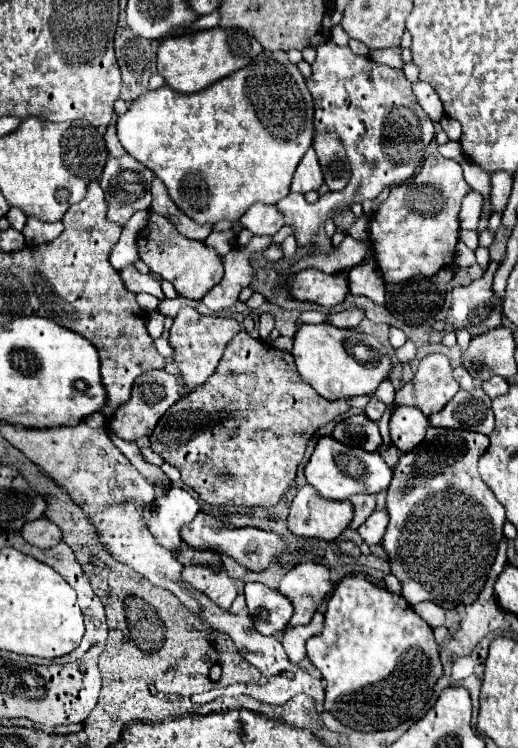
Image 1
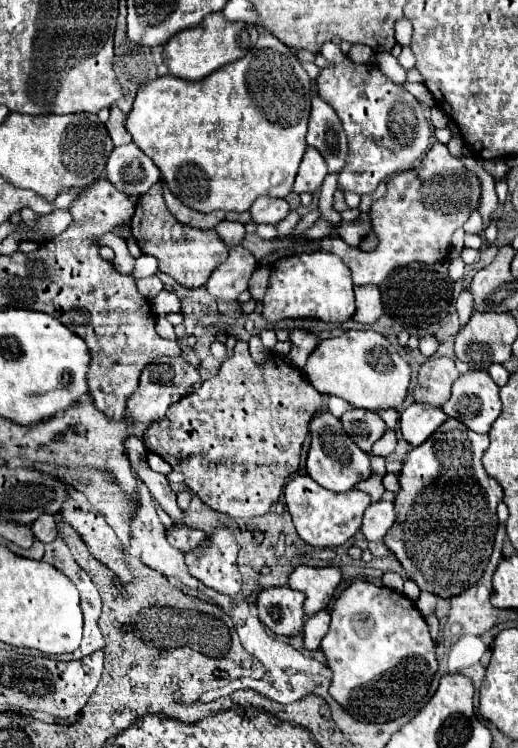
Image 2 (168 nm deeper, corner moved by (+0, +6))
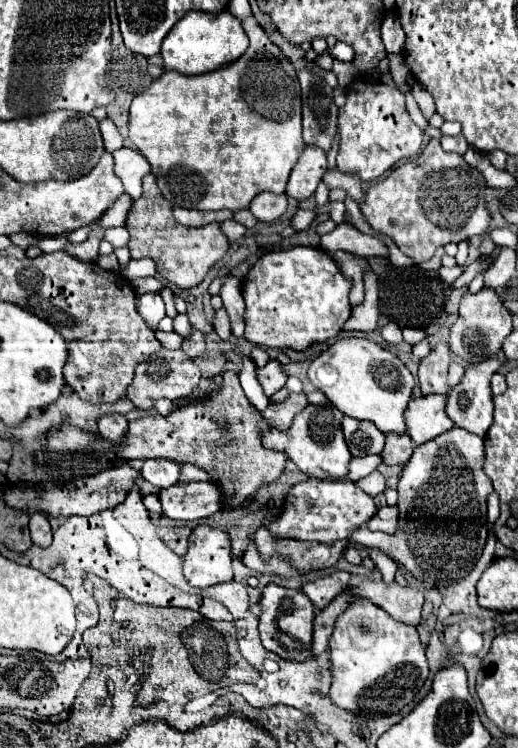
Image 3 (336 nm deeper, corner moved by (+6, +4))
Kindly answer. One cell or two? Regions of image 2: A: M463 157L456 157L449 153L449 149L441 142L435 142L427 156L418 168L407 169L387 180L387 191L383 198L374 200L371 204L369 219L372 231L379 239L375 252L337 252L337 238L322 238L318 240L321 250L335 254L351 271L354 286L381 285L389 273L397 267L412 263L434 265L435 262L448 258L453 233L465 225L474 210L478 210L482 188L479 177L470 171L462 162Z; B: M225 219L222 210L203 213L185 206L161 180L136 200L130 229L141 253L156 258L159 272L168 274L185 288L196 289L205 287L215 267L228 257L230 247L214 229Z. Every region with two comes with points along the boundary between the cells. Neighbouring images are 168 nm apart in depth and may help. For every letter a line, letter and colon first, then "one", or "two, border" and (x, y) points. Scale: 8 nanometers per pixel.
A: one
B: two, border (162, 181), (163, 201), (172, 215), (186, 225), (201, 229), (213, 229)

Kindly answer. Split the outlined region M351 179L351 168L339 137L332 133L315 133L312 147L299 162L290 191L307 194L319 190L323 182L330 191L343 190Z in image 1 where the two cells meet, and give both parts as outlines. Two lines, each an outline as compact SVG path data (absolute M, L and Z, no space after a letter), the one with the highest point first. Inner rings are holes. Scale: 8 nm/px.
M315 133L312 148L315 149L324 183L330 191L343 190L351 179L351 168L339 137L332 133Z
M309 147L307 153L299 162L291 182L290 191L307 194L312 190L319 190L324 182L324 176L315 153L315 149Z

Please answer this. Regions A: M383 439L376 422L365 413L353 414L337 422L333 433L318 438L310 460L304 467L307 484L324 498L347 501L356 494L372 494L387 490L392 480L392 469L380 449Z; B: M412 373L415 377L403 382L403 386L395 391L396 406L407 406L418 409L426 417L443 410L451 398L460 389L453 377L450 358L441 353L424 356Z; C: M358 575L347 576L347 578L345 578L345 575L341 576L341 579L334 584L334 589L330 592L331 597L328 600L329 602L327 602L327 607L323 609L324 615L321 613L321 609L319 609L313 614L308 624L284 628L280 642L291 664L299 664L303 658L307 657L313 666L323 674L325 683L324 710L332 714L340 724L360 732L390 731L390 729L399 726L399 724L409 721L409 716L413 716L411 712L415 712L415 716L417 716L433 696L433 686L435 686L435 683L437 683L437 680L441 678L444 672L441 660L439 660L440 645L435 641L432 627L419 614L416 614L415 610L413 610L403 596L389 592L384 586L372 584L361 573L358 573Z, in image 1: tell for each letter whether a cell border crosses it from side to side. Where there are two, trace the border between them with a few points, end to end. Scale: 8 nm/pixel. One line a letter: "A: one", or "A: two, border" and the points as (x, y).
A: two, border (330, 435), (353, 448), (360, 447), (367, 451), (379, 451)
B: one
C: two, border (324, 615), (322, 628), (305, 641), (306, 656)

